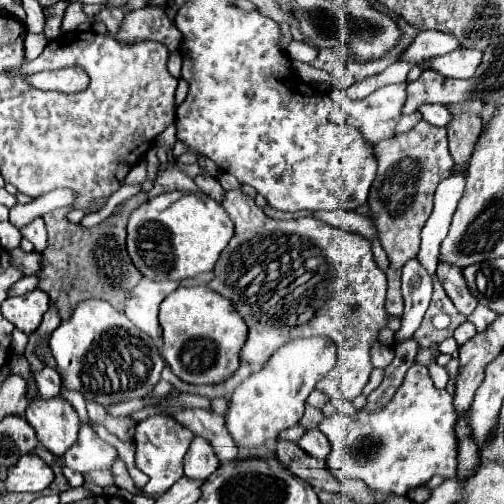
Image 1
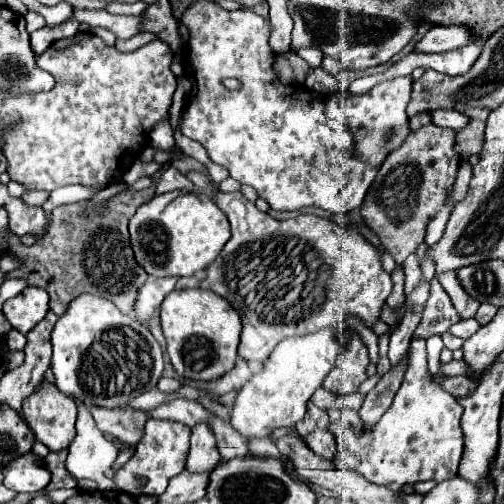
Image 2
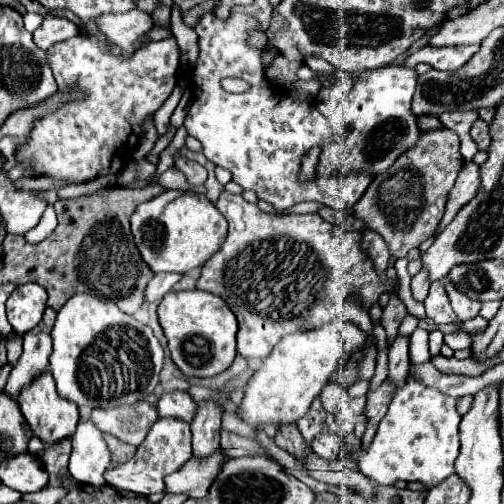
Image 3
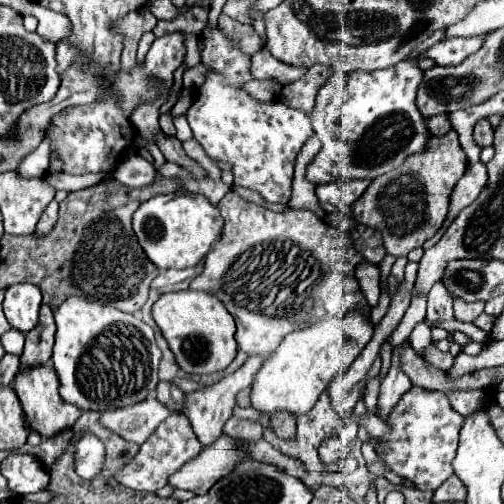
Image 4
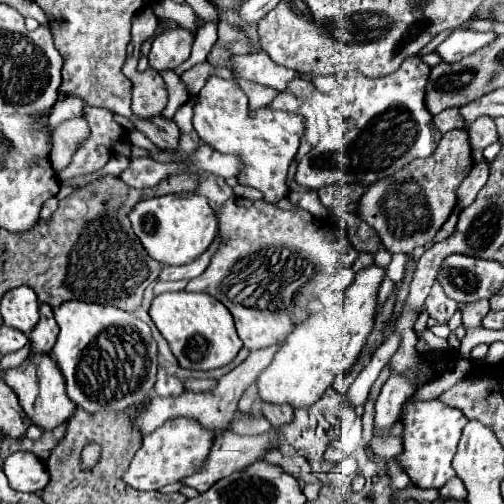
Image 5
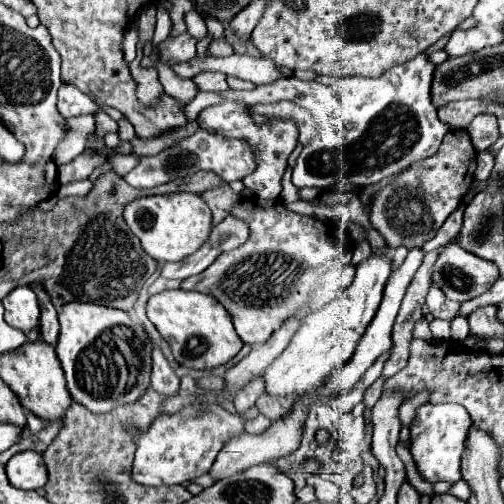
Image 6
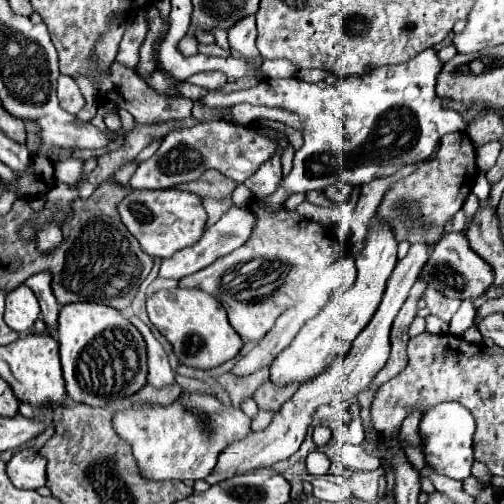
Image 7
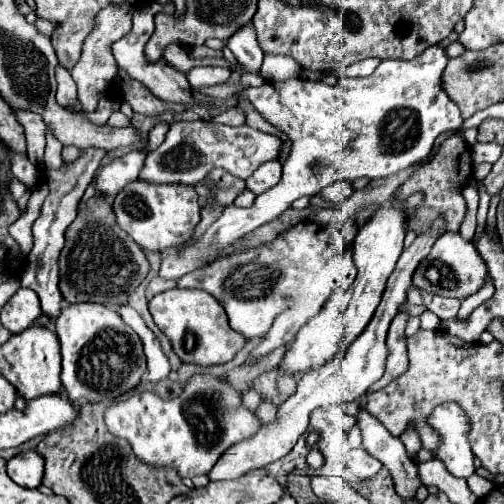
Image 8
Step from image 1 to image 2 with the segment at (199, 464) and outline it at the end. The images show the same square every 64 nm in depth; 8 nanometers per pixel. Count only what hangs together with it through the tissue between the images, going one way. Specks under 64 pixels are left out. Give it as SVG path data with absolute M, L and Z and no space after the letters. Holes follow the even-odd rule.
M200 422L192 428L192 444L188 452L186 468L190 472L208 472L214 470L220 462L220 454L216 448L216 436L208 422Z

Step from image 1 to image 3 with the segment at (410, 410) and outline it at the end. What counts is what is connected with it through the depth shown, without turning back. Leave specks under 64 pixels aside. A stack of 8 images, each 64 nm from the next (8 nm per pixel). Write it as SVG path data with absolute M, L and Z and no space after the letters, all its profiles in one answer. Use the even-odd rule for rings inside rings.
M416 328L410 336L410 358L412 362L420 364L430 360L430 350L428 350L428 332L424 328ZM410 376L406 386L394 394L372 446L366 452L358 452L358 466L364 476L380 484L416 480L428 486L438 486L454 474L454 460L460 448L458 424L460 414L456 412L456 398L428 388Z

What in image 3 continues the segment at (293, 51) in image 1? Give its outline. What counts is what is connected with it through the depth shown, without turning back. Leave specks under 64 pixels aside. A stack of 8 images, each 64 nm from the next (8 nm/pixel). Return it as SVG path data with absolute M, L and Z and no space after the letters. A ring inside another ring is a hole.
M310 56L305 63L314 71L318 72L318 74L322 74L322 76L326 76L326 78L334 78L334 68L326 62L326 60L322 58L316 58L316 56Z

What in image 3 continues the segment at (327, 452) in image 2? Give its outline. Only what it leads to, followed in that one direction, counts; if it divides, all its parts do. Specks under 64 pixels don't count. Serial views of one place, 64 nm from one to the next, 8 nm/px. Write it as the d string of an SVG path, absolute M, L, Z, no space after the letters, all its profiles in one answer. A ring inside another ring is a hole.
M320 434L320 436L316 436L312 450L316 456L320 456L328 462L334 462L338 458L340 444L342 444L342 438L338 434Z

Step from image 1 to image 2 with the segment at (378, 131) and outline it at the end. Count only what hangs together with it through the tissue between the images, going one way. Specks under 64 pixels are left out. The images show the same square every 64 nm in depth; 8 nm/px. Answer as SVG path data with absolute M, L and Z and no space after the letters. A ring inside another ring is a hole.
M400 76L378 82L366 94L346 98L346 124L354 134L354 156L358 160L364 160L374 168L380 168L380 164L390 156L390 152L400 148L408 134L412 134L410 120L406 114L408 100L412 94L412 82L412 76Z

